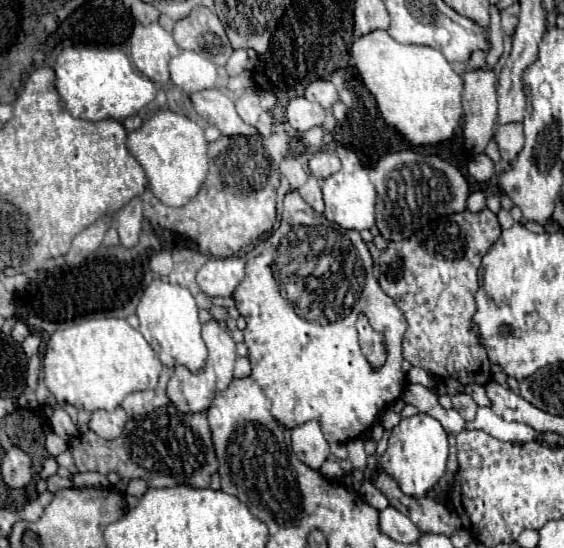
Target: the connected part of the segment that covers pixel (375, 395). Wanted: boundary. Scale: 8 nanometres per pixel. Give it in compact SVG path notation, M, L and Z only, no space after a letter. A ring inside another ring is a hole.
M297 191L285 195L283 219L279 229L269 239L263 239L253 251L247 253L245 277L237 285L233 297L239 313L247 321L243 335L245 345L249 349L247 359L253 367L251 379L269 397L271 415L277 419L277 423L281 425L285 423L283 427L293 429L301 423L315 419L321 423L323 435L329 443L347 443L367 435L367 431L377 421L379 411L393 405L401 397L407 385L405 373L401 369L403 363L401 339L407 329L407 321L399 311L399 307L395 305L395 301L381 291L377 279L373 277L371 267L373 261L361 235L357 231L337 227L337 223L331 223L323 215L315 213L311 207L305 205L305 201L299 197ZM285 237L293 239L293 267L303 265L299 267L297 277L293 275L293 303L281 297L281 285L275 283L271 269L277 245ZM361 311L369 317L369 323L375 331L385 333L387 359L377 371L373 371L369 361L363 357L357 339L355 321Z

